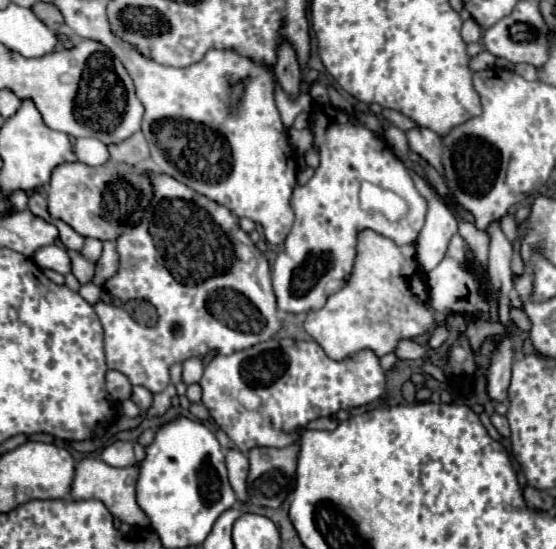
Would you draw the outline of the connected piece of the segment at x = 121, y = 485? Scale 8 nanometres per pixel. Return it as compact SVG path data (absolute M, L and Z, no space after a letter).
M85 458L75 466L75 480L71 486L71 496L73 500L87 500L87 498L97 498L101 500L109 512L131 524L131 526L149 526L147 514L139 508L137 498L135 498L135 488L137 488L137 478L139 478L139 466L127 466L127 468L113 468L105 464L103 460L97 458Z

